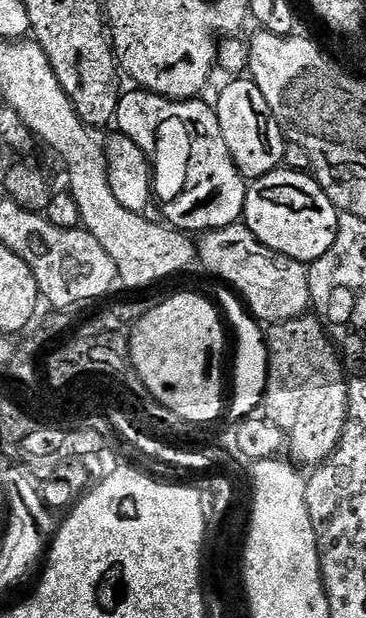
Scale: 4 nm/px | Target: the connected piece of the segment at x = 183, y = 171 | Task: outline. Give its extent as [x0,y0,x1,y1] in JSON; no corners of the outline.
[115,91,193,235]

